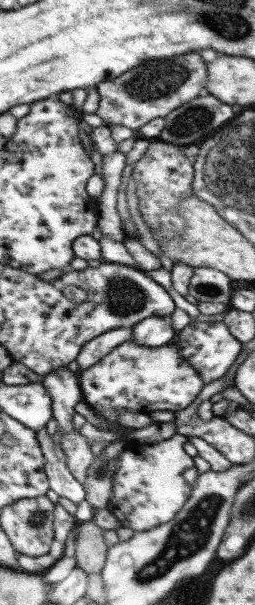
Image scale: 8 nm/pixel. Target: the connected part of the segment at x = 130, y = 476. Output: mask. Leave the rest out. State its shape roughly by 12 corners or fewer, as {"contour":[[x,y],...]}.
{"contour":[[186,436],[120,452],[108,509],[144,532],[199,475]]}

